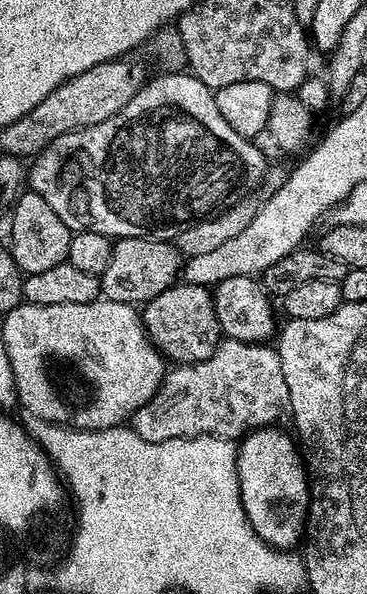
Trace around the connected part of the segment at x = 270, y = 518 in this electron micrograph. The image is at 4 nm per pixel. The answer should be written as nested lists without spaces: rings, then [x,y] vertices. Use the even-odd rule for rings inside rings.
[[[278,426],[248,430],[237,447],[235,472],[239,478],[243,512],[255,534],[270,547],[295,549],[305,535],[311,488],[296,440],[279,430]]]

